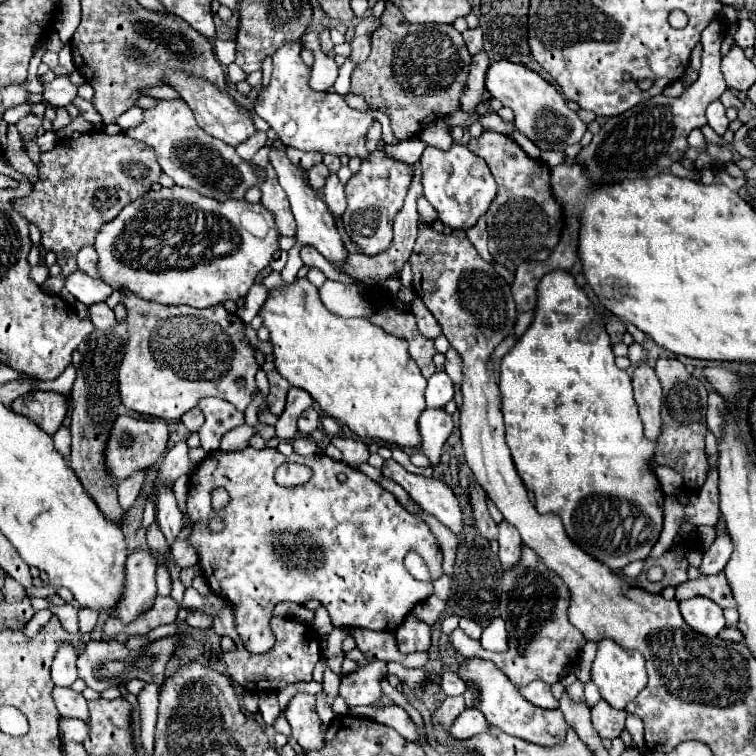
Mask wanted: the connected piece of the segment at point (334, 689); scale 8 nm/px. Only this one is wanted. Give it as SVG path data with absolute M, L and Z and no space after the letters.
M327 660L323 661L325 671L323 674L323 689L326 693L326 703L332 707L336 695L338 695L338 683L340 683L340 677L334 675L327 666Z

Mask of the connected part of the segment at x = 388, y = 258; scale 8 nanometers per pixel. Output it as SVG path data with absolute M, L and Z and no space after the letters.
M420 163L414 165L414 179L412 179L412 185L408 189L408 195L404 199L404 207L400 209L400 213L396 215L396 221L394 221L394 239L390 243L390 247L376 255L376 257L366 257L366 255L358 255L358 253L350 253L348 255L348 265L344 265L344 269L340 269L342 273L350 275L350 277L358 277L360 281L368 283L368 285L380 285L386 277L398 273L404 265L404 261L410 257L412 253L412 247L414 247L414 241L416 241L416 233L418 233L418 209L416 209L416 201L424 195L422 191L422 185L420 185Z

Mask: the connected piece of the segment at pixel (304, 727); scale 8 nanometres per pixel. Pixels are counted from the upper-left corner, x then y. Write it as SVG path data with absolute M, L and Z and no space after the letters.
M296 693L286 705L284 715L292 727L292 737L304 747L304 751L314 751L324 745L324 733L320 729L322 721L316 713L314 695Z

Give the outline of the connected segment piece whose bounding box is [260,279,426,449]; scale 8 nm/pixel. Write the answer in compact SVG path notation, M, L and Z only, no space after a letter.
M298 279L296 283L274 289L262 305L260 317L270 329L276 371L286 377L290 385L308 391L326 415L346 425L358 437L382 439L404 449L420 447L418 417L426 409L426 379L408 353L408 341L384 333L368 319L344 319L330 313L320 301L318 289L308 279Z

